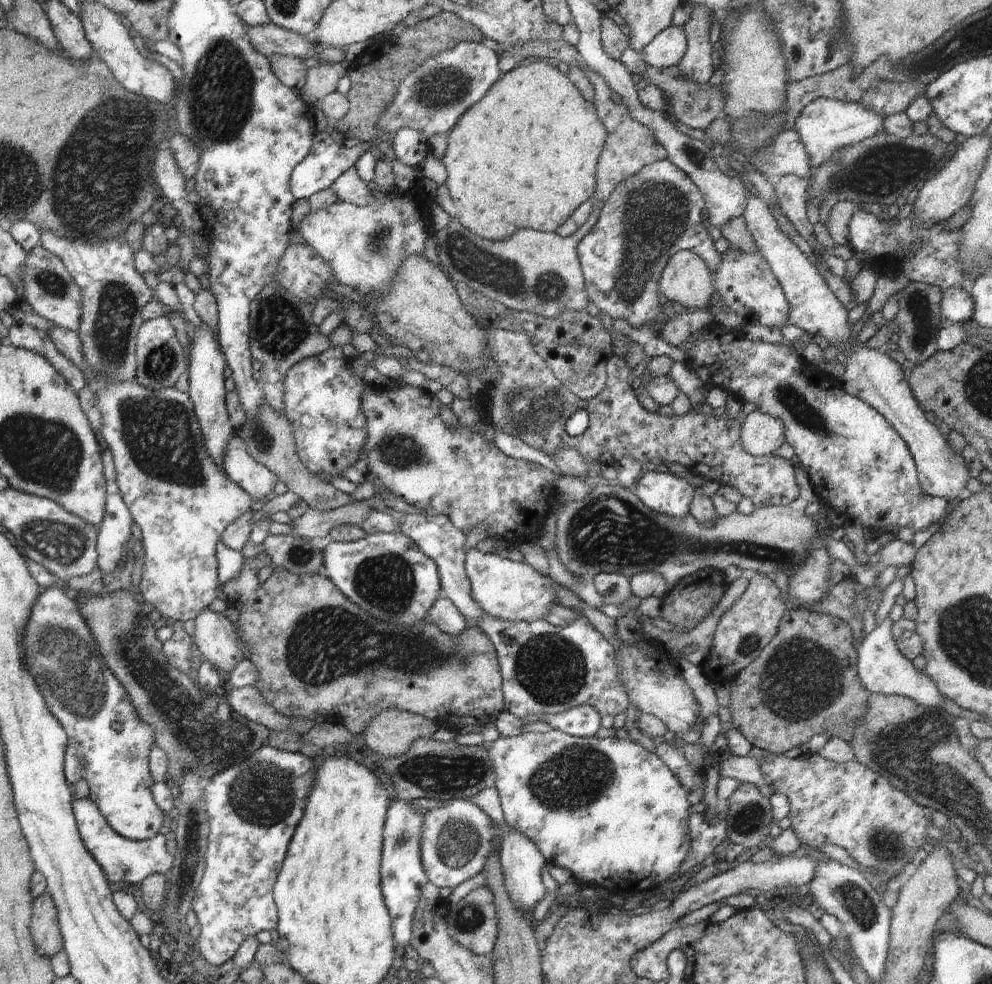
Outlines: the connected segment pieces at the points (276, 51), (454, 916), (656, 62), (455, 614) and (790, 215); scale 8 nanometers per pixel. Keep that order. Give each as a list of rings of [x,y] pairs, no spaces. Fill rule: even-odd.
[[[272,23],[258,27],[244,24],[244,30],[248,34],[250,46],[267,59],[276,55],[305,59],[316,50],[307,37]]]
[[[488,886],[478,887],[450,907],[447,914],[448,936],[459,946],[474,954],[490,956],[498,940],[498,914],[494,906],[494,896]]]
[[[670,25],[640,52],[640,56],[651,67],[677,67],[686,54],[687,46],[686,34],[682,27]]]
[[[443,595],[439,596],[438,600],[432,604],[427,619],[428,622],[436,624],[444,634],[450,634],[450,636],[460,636],[467,627],[464,616],[450,602],[450,599]]]
[[[786,174],[773,185],[778,204],[792,224],[798,222],[798,218],[808,220],[806,208],[808,183],[807,179],[796,174]]]

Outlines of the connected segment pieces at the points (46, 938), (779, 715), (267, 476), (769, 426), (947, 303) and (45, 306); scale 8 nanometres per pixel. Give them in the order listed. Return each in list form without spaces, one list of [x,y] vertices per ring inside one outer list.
[[[47,891],[33,899],[30,934],[36,950],[46,958],[51,959],[63,949],[64,938],[59,926],[58,910]]]
[[[788,608],[784,616],[782,616],[782,620],[780,620],[778,632],[776,632],[776,636],[772,638],[772,642],[762,649],[760,656],[758,656],[750,666],[741,670],[730,681],[730,701],[727,707],[732,714],[732,726],[740,730],[752,747],[762,748],[763,750],[767,750],[768,753],[773,754],[784,754],[784,752],[788,752],[791,748],[796,748],[796,746],[800,746],[800,744],[806,744],[814,734],[832,734],[833,737],[838,736],[838,738],[849,742],[850,738],[852,738],[852,732],[854,732],[854,726],[857,726],[858,718],[862,718],[862,716],[866,714],[866,710],[868,710],[866,700],[868,700],[869,694],[857,675],[857,648],[853,642],[854,636],[852,636],[850,626],[838,617],[818,612],[808,612],[808,610]]]
[[[237,434],[228,440],[222,468],[234,484],[238,484],[251,497],[261,500],[264,500],[270,492],[274,492],[275,485],[280,482],[274,472],[270,472],[266,466],[256,462],[248,454],[244,440]]]
[[[750,413],[740,428],[740,444],[752,456],[766,456],[784,444],[784,422],[768,414]]]
[[[950,287],[942,291],[941,316],[947,324],[972,319],[974,300],[968,296],[968,287]]]
[[[38,244],[26,256],[24,264],[24,292],[26,302],[34,308],[33,312],[60,326],[78,333],[82,318],[82,292],[66,266],[58,256],[54,256]]]

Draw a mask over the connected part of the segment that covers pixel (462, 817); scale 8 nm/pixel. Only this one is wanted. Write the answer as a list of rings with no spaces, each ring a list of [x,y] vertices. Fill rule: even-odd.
[[[470,799],[448,800],[442,803],[443,805],[428,810],[422,818],[424,824],[422,824],[422,836],[420,836],[420,856],[422,856],[420,860],[430,883],[437,887],[456,888],[481,872],[486,860],[495,851],[500,851],[504,833],[496,822]]]

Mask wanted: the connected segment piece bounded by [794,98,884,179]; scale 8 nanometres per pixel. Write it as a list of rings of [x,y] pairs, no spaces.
[[[817,98],[807,104],[797,116],[794,129],[799,139],[804,144],[806,154],[810,156],[810,177],[816,174],[816,170],[830,160],[833,152],[846,148],[870,138],[875,133],[882,131],[884,117],[874,114],[872,110],[866,110],[862,104],[855,102],[838,102],[827,98]]]

